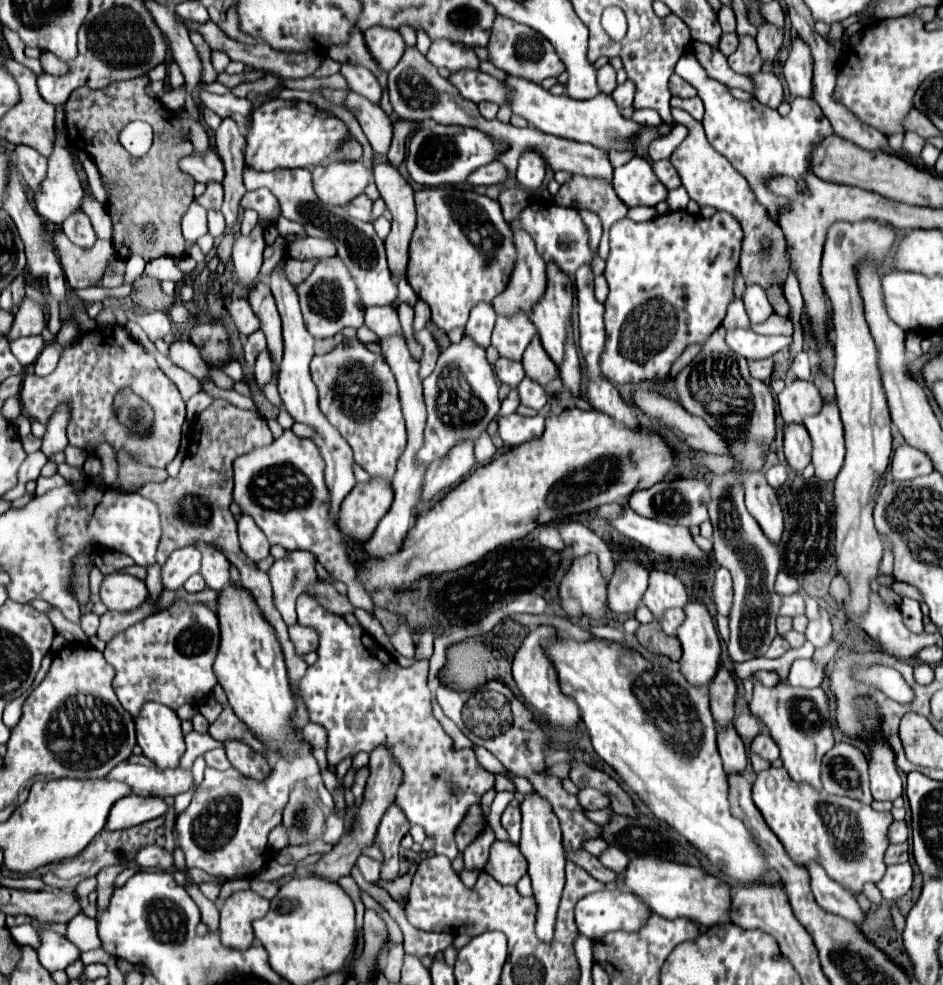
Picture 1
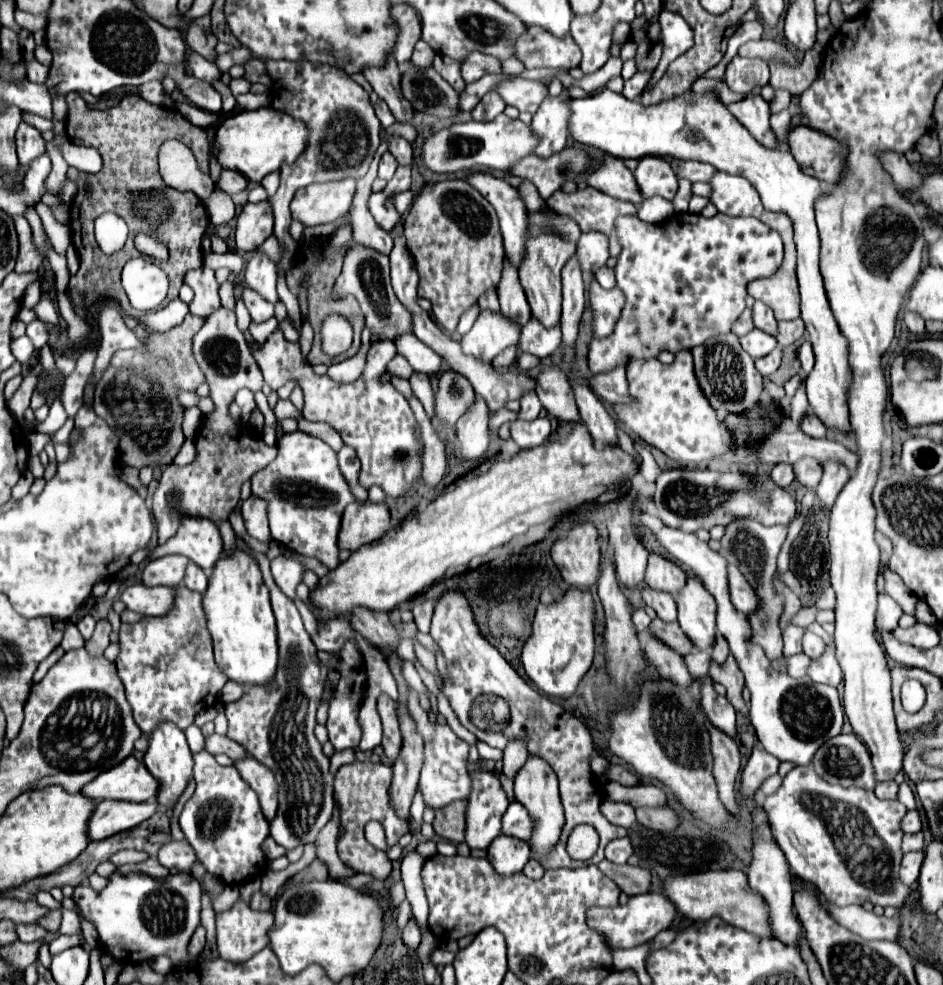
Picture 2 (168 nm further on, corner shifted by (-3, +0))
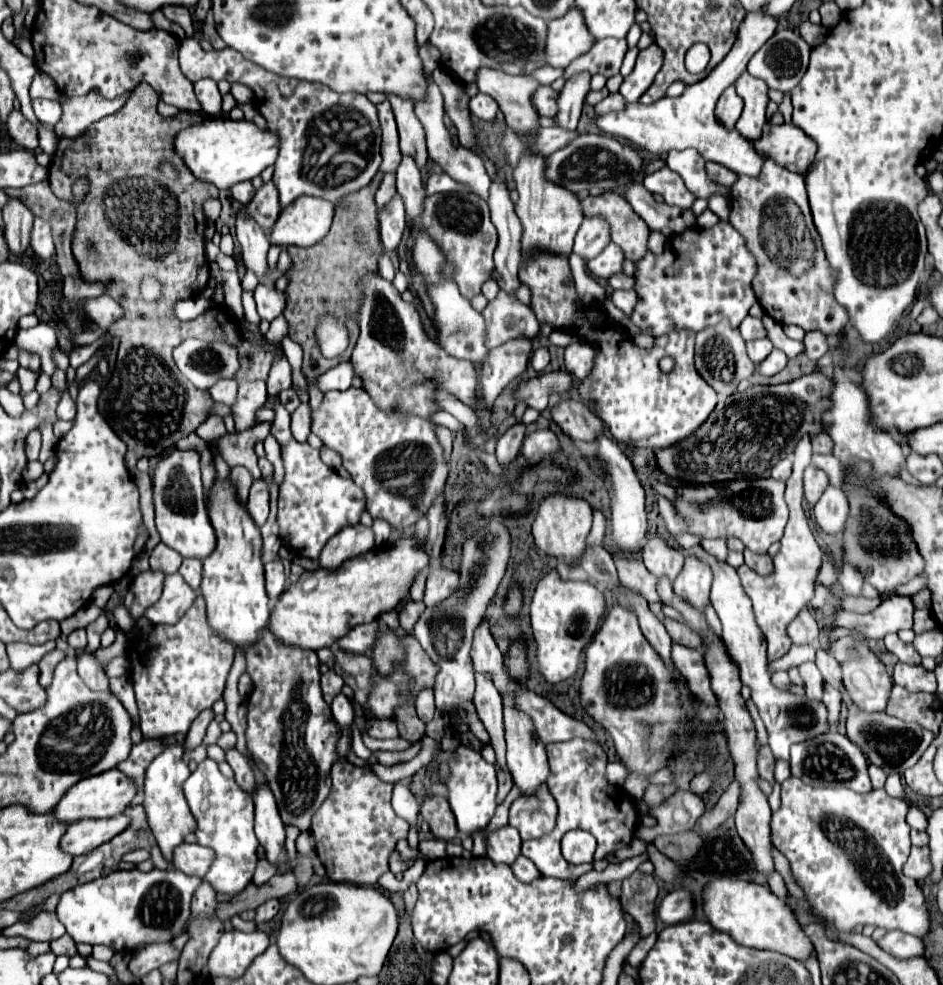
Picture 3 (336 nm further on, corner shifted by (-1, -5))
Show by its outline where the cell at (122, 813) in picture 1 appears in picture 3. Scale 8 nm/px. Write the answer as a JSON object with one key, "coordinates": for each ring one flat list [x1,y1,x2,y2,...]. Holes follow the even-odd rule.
{"coordinates":[[124,815,110,819,82,819,68,825,66,833,60,839,60,849,72,857,90,853,102,843,110,841,114,835,122,833,128,827,130,819]]}

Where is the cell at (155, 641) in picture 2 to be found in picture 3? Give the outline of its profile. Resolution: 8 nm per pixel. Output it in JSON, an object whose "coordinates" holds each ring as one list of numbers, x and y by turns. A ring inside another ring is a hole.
{"coordinates":[[202,595,176,625,158,625,146,639,136,641,130,651,130,677,144,737,186,735,198,713,222,699,232,661,234,645,210,627]]}

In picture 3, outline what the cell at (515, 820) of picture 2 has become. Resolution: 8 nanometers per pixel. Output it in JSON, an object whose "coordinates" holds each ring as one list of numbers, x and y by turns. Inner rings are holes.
{"coordinates":[[544,783,534,795,520,795,510,805,510,825,520,831,522,839,538,839,550,833,556,825,556,815,558,805]]}

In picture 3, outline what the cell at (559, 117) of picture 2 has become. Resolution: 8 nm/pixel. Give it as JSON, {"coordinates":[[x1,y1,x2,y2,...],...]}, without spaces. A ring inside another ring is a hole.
{"coordinates":[[588,71,576,73,566,81,564,89,560,91,560,99,558,99,560,111,556,115,556,125,566,127,566,129,576,129,588,91,590,91,590,73]]}

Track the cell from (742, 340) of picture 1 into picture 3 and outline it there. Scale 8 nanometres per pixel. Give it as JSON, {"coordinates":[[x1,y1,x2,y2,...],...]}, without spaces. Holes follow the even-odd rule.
{"coordinates":[[766,337,764,339,756,339,756,341,750,341,750,343,746,343,746,347,748,347,748,357,752,359,754,365,762,363,770,355,770,351,774,349,772,343]]}

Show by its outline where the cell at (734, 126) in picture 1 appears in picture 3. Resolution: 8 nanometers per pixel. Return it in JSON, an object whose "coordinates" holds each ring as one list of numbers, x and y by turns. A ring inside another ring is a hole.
{"coordinates":[[748,71,742,73,742,77,734,83,736,93,744,101,744,111,740,119,736,121,736,129,742,137,754,141,762,133,762,127,766,123,766,105,768,105,768,85,762,79,752,77]]}

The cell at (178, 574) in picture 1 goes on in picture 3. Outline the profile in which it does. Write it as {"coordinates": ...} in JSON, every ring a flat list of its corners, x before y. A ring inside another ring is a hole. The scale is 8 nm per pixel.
{"coordinates":[[158,571,140,573,132,581,132,585,124,597,124,603,122,603,132,619,144,617,144,611,160,599,162,583,164,583,164,575]]}

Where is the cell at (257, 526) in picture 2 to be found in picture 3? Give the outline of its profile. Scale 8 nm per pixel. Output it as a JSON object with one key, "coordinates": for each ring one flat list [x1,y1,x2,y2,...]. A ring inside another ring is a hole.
{"coordinates":[[258,479,252,483,246,507,252,515,252,519,256,521,256,525,262,527,266,523,268,511,270,511,270,489,268,489,268,483,264,479]]}

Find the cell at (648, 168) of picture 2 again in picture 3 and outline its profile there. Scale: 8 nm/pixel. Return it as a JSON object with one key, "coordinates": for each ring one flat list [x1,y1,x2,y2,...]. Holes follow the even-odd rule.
{"coordinates":[[668,167,646,175,644,187,650,193,660,193,668,205,676,205,680,209,690,209,696,201,696,195,686,189,682,177,678,177,678,173,670,171]]}

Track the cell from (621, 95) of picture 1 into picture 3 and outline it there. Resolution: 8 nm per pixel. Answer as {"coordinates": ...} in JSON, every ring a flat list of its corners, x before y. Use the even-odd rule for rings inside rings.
{"coordinates":[[652,43,648,49,642,49,632,73,624,77,624,83,620,85,620,95,628,103,636,103,642,97,642,93,652,85,656,73,662,67,662,61,664,61,664,51,656,43]]}

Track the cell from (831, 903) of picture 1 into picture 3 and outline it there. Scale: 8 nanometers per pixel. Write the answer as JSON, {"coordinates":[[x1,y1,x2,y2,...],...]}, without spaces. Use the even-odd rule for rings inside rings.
{"coordinates":[[898,931,886,933,878,941,878,945,886,953,890,953,890,955,894,955,898,959,910,959,910,957,922,957,924,955,922,939,918,939,914,935,904,935,904,933,898,933]]}

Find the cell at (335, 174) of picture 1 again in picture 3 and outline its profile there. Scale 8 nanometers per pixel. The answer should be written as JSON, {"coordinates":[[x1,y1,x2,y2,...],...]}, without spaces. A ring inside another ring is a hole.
{"coordinates":[[298,197,280,211,270,231,270,245,312,247,326,237,332,217,332,203,316,197]]}

